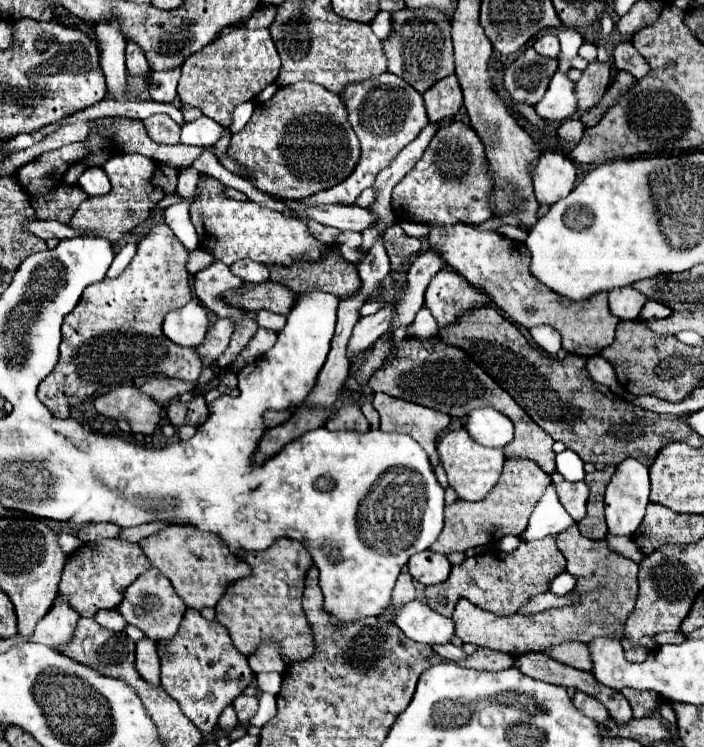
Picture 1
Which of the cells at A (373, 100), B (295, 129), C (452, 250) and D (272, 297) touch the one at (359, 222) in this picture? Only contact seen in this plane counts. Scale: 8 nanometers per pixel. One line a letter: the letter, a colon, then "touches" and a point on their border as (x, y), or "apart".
A: touches (325, 204)
B: touches (290, 199)
C: apart
D: apart

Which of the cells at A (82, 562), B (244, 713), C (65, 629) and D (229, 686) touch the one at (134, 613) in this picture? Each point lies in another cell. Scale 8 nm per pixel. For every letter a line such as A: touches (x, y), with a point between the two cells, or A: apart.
A: touches (130, 584)
B: apart
C: apart
D: touches (176, 632)

